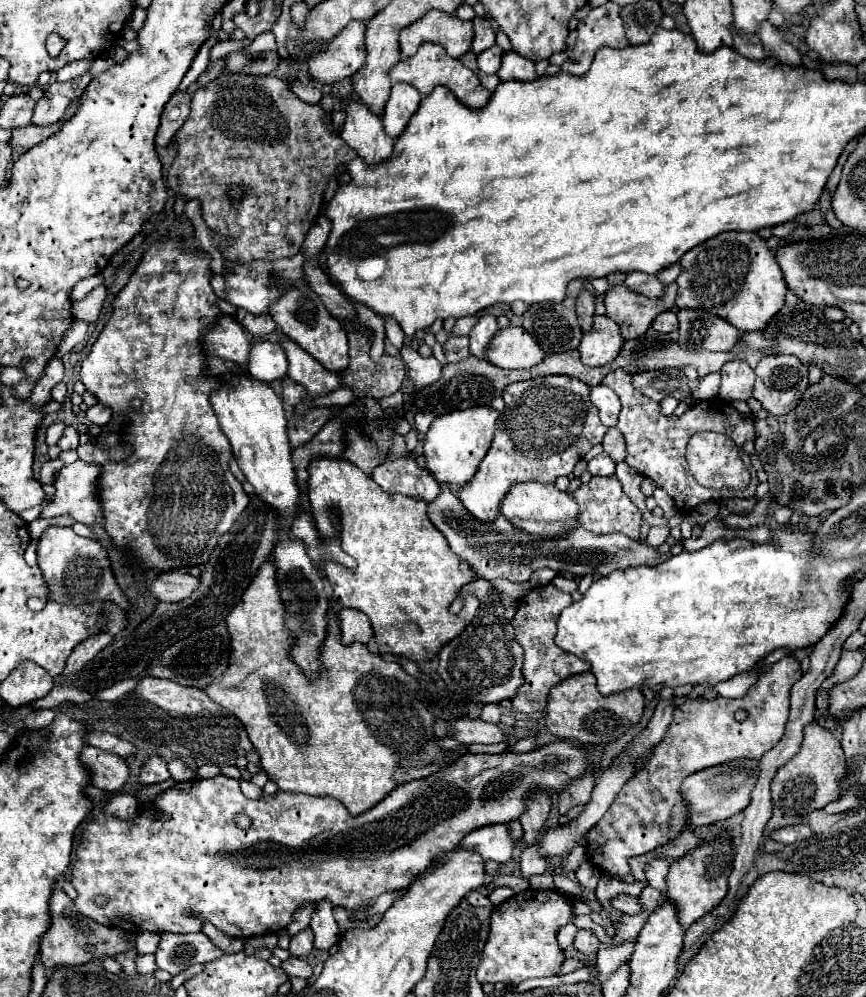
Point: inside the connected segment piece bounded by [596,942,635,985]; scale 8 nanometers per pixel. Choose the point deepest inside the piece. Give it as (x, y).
(609, 957)

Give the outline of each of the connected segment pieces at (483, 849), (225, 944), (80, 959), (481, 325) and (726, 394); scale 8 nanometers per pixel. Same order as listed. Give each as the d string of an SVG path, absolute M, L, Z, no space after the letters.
M495 824L473 830L459 842L457 850L459 848L475 850L483 860L495 860L503 864L509 862L515 848L515 840L509 836L505 824Z
M205 924L205 926L203 926L203 932L211 938L211 942L217 942L217 946L219 946L225 954L237 954L237 952L241 952L243 946L245 946L245 940L231 938L231 936L227 936L225 932L217 930L217 928L211 926L211 924Z
M59 886L53 888L51 900L49 900L49 914L51 914L51 924L41 940L41 962L45 964L45 968L85 964L97 956L99 958L101 956L115 956L119 952L133 948L133 940L135 940L133 936L119 932L117 928L107 928L103 924L95 924L95 920L87 920L75 908L73 900Z
M483 316L483 318L479 318L479 322L475 324L475 328L469 334L469 340L471 340L469 350L471 350L471 354L477 356L477 358L483 358L489 342L495 336L497 330L499 328L497 328L495 316Z
M731 360L721 368L721 390L719 396L725 402L731 400L749 400L753 388L755 372L743 360Z

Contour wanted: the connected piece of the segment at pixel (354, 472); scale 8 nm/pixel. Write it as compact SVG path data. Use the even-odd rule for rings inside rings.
M319 458L309 466L309 502L321 536L329 538L333 534L331 514L327 512L337 512L341 516L341 548L357 560L357 568L349 570L337 562L327 562L323 566L323 574L329 580L333 600L339 606L355 608L369 616L381 654L395 654L415 662L433 660L439 654L439 648L459 636L461 630L473 620L479 608L479 600L475 600L475 596L467 596L459 614L451 614L449 606L455 596L459 596L463 584L477 580L477 576L471 572L471 564L459 560L459 556L447 548L447 540L443 540L443 534L427 518L427 504L423 500L383 492L371 476L347 460Z

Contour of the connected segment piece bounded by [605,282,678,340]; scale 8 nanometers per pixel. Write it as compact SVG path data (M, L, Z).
M676 282L665 286L663 298L647 298L643 294L627 290L623 284L609 288L609 292L605 294L607 316L619 324L623 340L639 338L651 328L655 316L675 306L677 291Z

